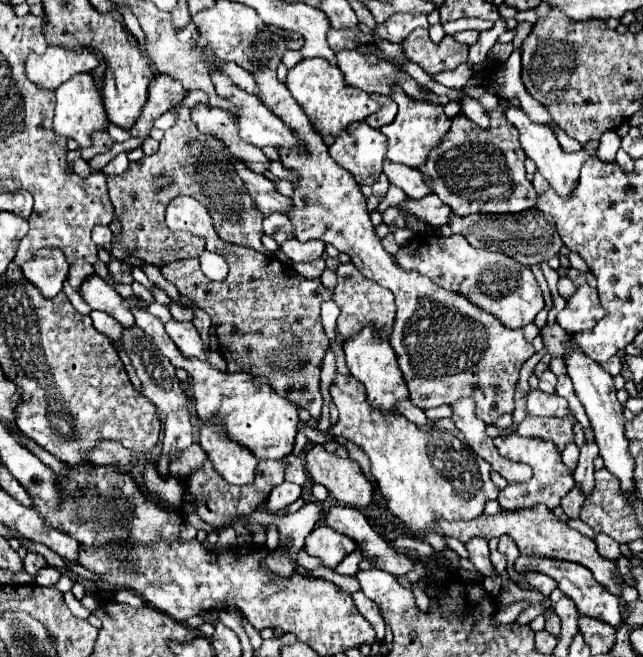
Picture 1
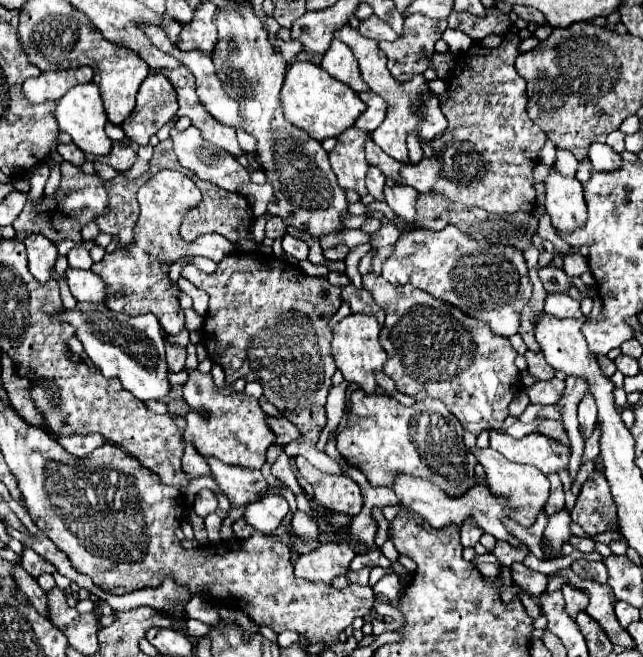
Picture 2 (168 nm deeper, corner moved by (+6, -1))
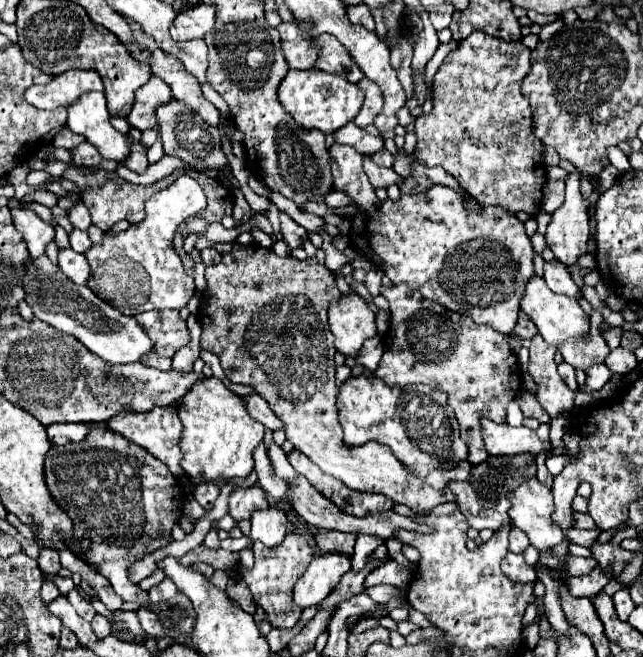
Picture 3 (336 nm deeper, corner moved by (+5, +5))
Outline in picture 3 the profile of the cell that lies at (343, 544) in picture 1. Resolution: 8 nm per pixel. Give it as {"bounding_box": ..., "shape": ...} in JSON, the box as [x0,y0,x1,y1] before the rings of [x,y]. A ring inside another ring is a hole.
{"bounding_box":[293,552,351,608],"shape":[[[327,552],[315,556],[309,568],[295,584],[295,594],[293,594],[295,604],[307,608],[323,602],[329,596],[331,588],[343,578],[343,574],[349,572],[349,568],[351,568],[351,560],[345,554]]]}

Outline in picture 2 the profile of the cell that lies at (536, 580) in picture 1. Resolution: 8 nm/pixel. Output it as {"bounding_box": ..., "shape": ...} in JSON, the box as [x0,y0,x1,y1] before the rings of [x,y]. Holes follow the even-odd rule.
{"bounding_box":[510,562,548,598],"shape":[[[522,562],[512,564],[512,566],[510,566],[510,570],[512,570],[512,578],[514,578],[514,582],[516,582],[516,584],[526,592],[526,594],[530,594],[530,596],[538,598],[538,596],[546,590],[548,576],[544,576],[544,574],[540,574],[540,572],[530,570],[530,568],[528,568],[528,566],[524,566]]]}

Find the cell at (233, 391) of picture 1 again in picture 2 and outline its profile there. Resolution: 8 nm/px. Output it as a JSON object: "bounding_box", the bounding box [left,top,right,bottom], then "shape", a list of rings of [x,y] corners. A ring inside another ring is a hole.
{"bounding_box":[184,370,276,470],"shape":[[[190,370],[188,382],[184,384],[184,400],[190,406],[190,412],[184,418],[184,442],[192,444],[204,458],[214,456],[230,466],[242,466],[250,470],[260,470],[264,466],[266,450],[270,444],[274,444],[276,436],[266,426],[266,414],[254,398],[226,392],[214,384],[210,374]]]}

